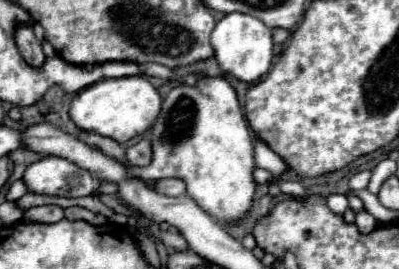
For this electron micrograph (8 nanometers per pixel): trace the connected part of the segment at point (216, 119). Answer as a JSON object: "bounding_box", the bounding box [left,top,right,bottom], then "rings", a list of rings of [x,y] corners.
{"bounding_box":[128,77,256,225],"rings":[[[206,77],[200,79],[194,87],[178,85],[174,87],[164,103],[162,111],[156,117],[152,129],[150,129],[150,143],[152,143],[152,161],[146,167],[130,167],[128,173],[132,177],[140,177],[146,181],[164,179],[164,177],[176,177],[186,183],[186,193],[218,223],[232,225],[242,221],[252,207],[256,181],[252,177],[252,171],[256,169],[254,163],[254,145],[248,131],[248,125],[242,117],[236,91],[224,77]]]}

